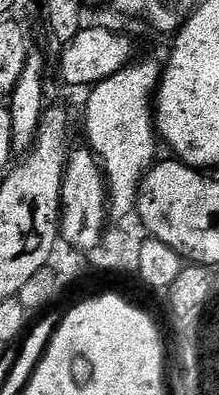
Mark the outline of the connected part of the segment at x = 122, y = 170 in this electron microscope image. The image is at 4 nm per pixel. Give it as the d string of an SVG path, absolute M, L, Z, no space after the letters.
M140 59L128 63L126 67L119 69L119 73L98 83L88 92L89 100L85 103L85 135L89 138L87 147L97 156L97 161L105 173L109 193L109 215L114 220L136 212L141 183L158 158L159 132L156 122L151 120L155 115L155 96L163 74L163 67L160 62L157 64L153 59Z

